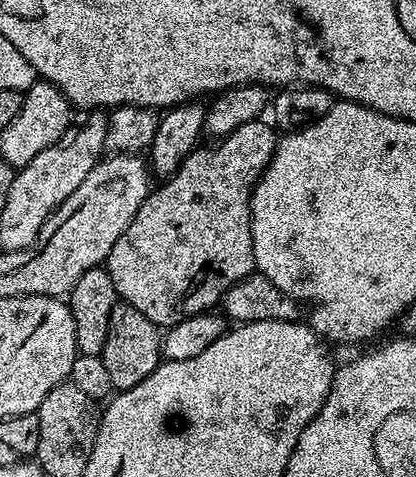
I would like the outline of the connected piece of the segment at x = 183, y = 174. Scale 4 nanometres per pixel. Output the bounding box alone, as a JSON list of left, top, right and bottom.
[106,120,278,328]

